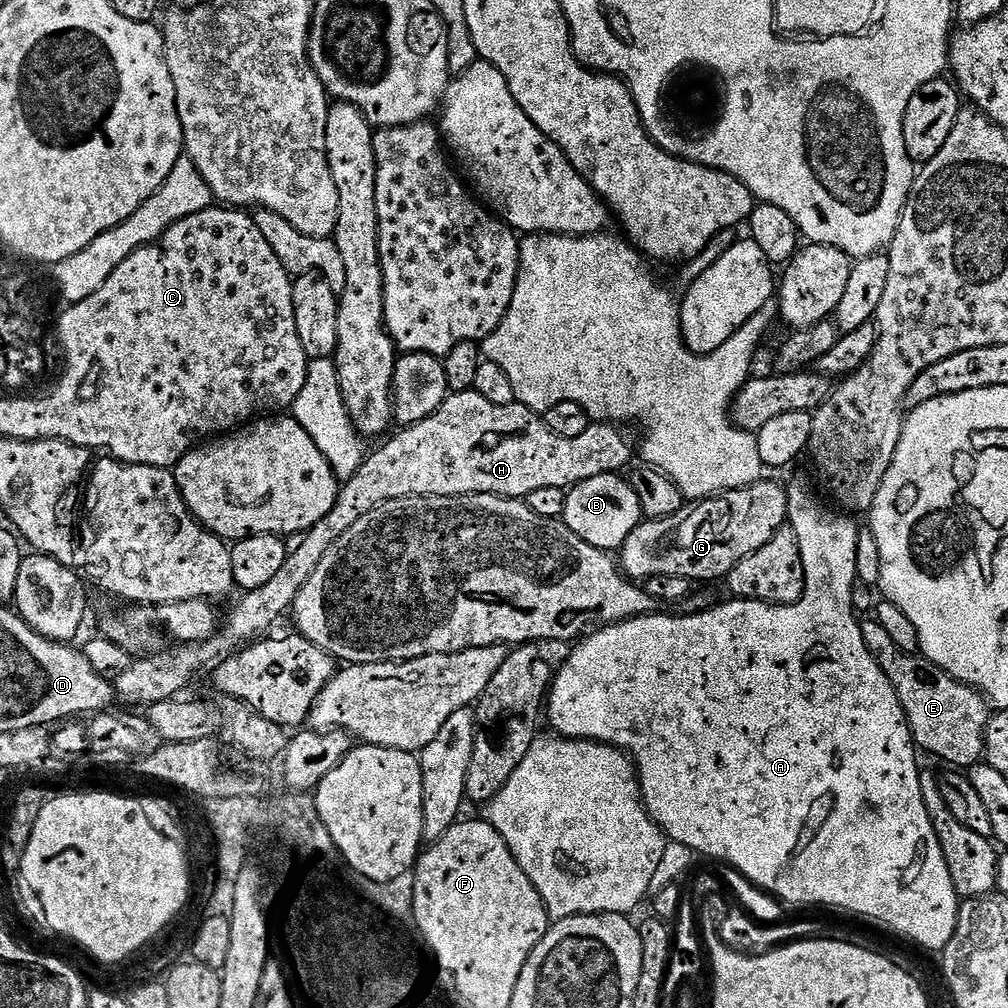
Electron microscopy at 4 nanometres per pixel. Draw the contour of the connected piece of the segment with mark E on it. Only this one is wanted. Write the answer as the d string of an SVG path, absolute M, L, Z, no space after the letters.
M877 627L875 631L867 633L868 648L898 694L898 702L906 714L908 729L917 749L945 760L956 770L967 770L973 764L981 763L983 734L990 719L987 699L961 680L955 680L949 672L942 671L937 664L924 659L923 655L903 652L894 646L894 638L890 638L884 628Z

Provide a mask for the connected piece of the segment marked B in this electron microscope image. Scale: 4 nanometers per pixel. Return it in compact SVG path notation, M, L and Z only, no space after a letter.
M609 474L598 478L586 478L586 482L573 484L567 489L562 519L578 538L590 546L605 550L618 550L626 538L642 523L638 494L634 494L631 483L623 475Z

